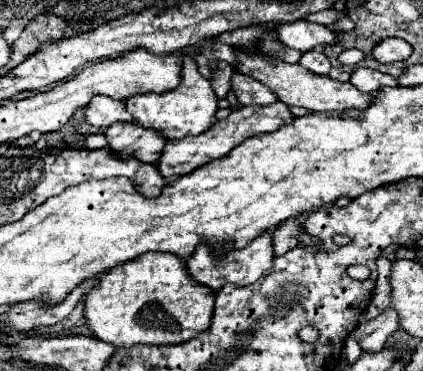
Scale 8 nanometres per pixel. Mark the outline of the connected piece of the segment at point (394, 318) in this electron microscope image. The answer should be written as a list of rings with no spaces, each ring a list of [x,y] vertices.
[[[386,309],[376,319],[362,323],[354,329],[352,337],[358,341],[362,351],[376,353],[380,347],[384,347],[386,339],[398,329],[398,313],[394,309]]]

